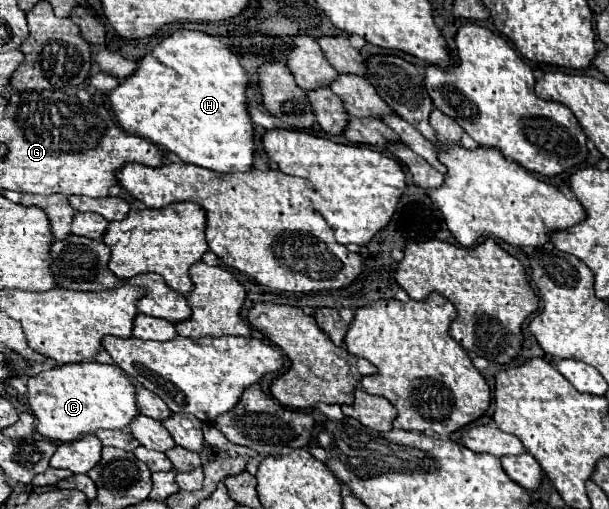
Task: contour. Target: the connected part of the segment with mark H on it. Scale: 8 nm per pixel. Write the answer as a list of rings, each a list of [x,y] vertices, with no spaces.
[[[183,29],[171,37],[165,37],[151,53],[147,53],[139,61],[137,71],[109,93],[109,101],[113,113],[127,133],[153,141],[155,145],[179,155],[185,163],[217,173],[251,171],[255,127],[247,111],[247,85],[247,71],[239,65],[237,55],[231,53],[217,37]]]

